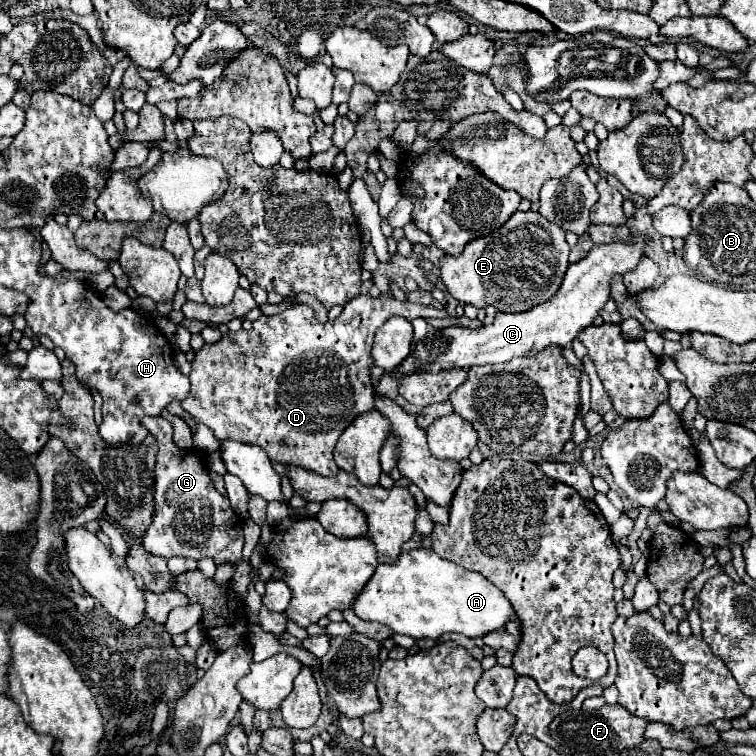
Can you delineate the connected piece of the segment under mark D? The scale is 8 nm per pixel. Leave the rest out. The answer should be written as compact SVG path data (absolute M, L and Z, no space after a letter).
M357 295L347 301L341 315L333 321L319 323L307 305L293 305L279 315L263 315L253 321L253 329L227 333L213 345L203 345L193 359L191 369L191 397L187 397L181 407L191 413L197 423L207 425L217 439L243 441L259 445L267 451L269 459L279 463L295 463L303 469L315 471L319 475L333 475L339 467L333 461L333 449L339 435L351 425L355 417L373 409L373 383L369 377L371 365L371 345L375 331L389 317L443 317L449 319L445 309L437 311L433 307L417 303L401 303L395 297L379 295L377 299L369 295Z

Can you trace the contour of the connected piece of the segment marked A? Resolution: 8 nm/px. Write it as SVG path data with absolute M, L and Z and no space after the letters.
M413 549L407 553L401 553L397 563L393 565L379 565L375 575L369 579L363 593L355 599L353 611L363 621L377 621L393 629L393 633L409 635L413 639L439 639L443 633L461 633L467 637L483 637L485 633L493 633L499 629L505 629L507 621L515 617L515 609L511 601L503 595L503 591L485 579L479 573L467 571L459 565L453 565L451 561L439 559L433 549Z

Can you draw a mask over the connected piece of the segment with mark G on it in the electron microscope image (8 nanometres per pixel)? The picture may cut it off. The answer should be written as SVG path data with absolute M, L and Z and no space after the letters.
M145 417L143 425L153 429L155 439L161 441L161 449L155 463L155 485L153 485L153 517L147 531L141 535L139 543L151 555L165 559L171 557L191 557L203 559L211 557L215 565L231 563L237 567L243 551L243 525L237 513L231 509L229 499L223 497L211 483L205 465L191 451L177 449L171 441L171 423L163 417Z

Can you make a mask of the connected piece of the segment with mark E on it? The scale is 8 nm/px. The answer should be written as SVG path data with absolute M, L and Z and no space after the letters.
M517 211L493 233L471 241L461 255L443 255L439 259L441 279L449 293L475 307L495 305L499 311L527 311L553 297L567 271L569 245L559 225L539 217L539 213Z

